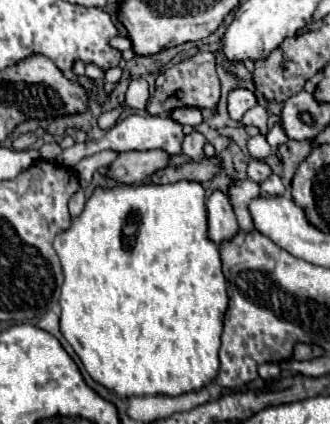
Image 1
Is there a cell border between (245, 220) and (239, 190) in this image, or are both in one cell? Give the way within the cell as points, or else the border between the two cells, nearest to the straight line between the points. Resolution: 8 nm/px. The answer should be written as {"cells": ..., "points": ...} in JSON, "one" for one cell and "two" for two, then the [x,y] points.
{"cells":"one","points":[[240,205]]}

